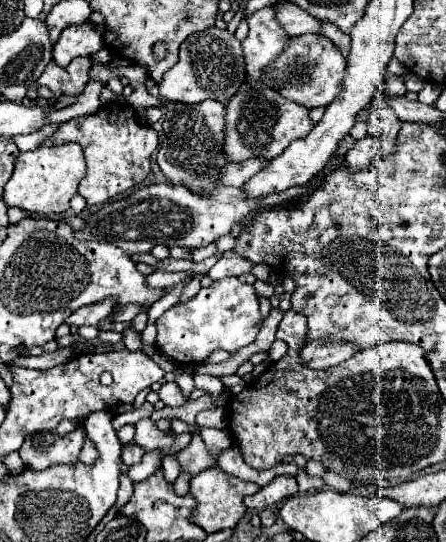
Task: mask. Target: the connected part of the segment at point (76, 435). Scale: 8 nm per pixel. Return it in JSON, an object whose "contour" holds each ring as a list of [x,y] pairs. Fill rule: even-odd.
{"contour":[[[80,427],[66,437],[58,437],[56,433],[34,433],[24,439],[20,457],[24,465],[34,471],[42,471],[52,465],[72,465],[78,461],[84,441],[86,431]]]}

